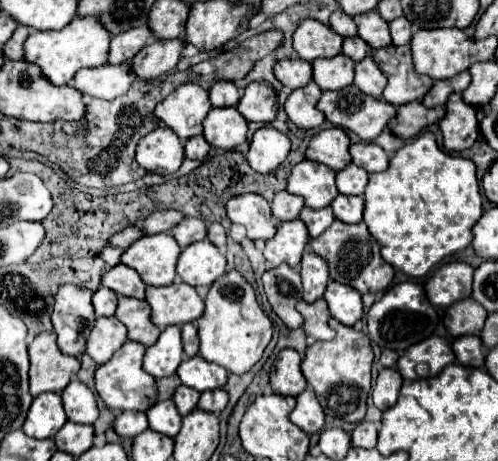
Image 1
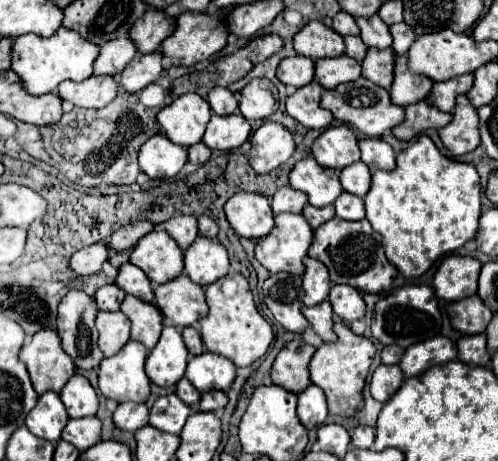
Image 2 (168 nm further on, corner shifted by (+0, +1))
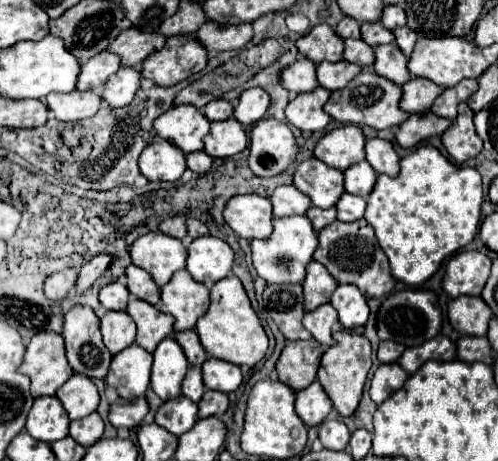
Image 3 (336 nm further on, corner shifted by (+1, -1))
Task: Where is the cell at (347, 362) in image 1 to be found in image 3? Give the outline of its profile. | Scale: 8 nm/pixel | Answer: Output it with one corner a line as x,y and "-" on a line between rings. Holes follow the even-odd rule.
337,331
333,333
333,338
336,340
335,344
323,353
323,359
317,371
317,381
329,395
333,407
343,417
347,417
347,415
353,415
353,411
357,409
363,393
363,385
367,381
367,373
371,369
371,343
367,341
365,335
357,335
349,331

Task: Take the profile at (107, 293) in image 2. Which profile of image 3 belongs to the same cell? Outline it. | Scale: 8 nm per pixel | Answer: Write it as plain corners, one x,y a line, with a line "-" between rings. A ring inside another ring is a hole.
117,281
117,283
105,285
99,291
99,301
109,311
125,311
127,301
129,301
129,291
127,291
127,287
123,283

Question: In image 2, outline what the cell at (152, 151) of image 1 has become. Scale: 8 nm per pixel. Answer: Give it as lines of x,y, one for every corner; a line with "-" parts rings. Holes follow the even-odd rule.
158,133
142,145
138,161
140,169
150,179
172,179
188,161
188,151
182,145
172,143
164,133

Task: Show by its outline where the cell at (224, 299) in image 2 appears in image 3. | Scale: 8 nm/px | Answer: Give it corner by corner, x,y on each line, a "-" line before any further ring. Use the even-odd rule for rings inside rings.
229,275
213,285
209,311
205,317
197,319
195,331
201,339
201,345
205,347
207,353
211,353
211,357
217,357
235,365
253,367
267,353
267,335
259,323
257,313
251,307
251,301
243,289
243,283
235,275

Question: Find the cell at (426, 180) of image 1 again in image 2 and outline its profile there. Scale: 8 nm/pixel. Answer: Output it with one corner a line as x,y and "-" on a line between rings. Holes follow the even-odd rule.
420,135
396,157
394,171
372,173
372,187
364,201
366,219
372,223
374,231
382,235
382,245
388,261
392,261
392,265
406,279
416,279
424,275
438,257
462,247
476,235
480,217
480,177
474,165
444,157
428,135

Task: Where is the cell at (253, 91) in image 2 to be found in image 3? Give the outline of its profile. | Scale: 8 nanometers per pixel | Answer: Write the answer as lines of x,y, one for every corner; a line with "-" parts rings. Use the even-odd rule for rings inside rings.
245,89
239,97
239,105
235,107
235,119
243,125
253,125
265,117
269,109
269,95
257,89

